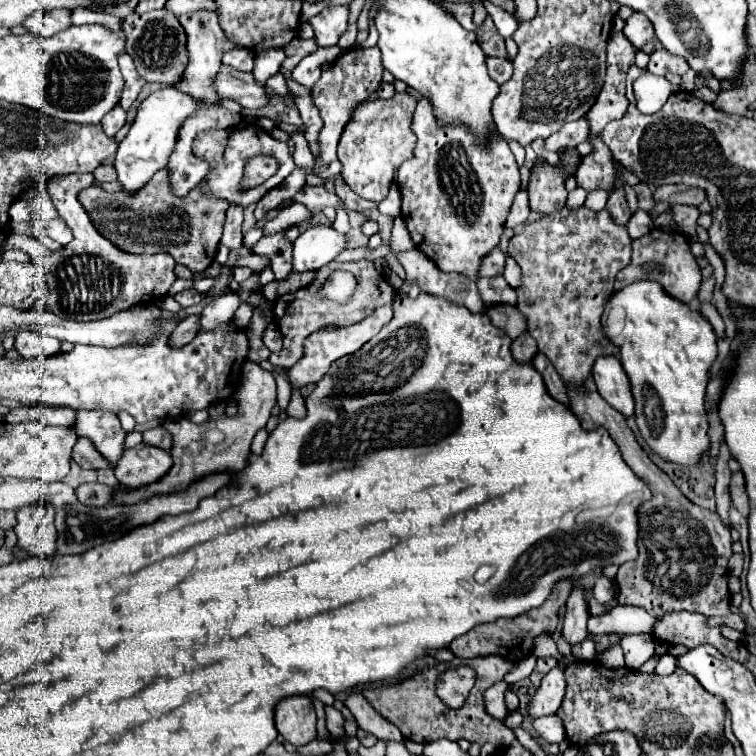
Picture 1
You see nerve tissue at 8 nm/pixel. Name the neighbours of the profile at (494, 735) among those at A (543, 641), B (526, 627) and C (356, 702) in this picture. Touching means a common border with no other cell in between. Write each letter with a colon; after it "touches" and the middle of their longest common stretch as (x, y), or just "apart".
A: apart
B: touches (497, 655)
C: touches (383, 715)

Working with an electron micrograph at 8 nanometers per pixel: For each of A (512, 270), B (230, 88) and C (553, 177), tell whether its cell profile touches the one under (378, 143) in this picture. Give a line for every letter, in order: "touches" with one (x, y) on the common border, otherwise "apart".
A: apart
B: apart
C: apart

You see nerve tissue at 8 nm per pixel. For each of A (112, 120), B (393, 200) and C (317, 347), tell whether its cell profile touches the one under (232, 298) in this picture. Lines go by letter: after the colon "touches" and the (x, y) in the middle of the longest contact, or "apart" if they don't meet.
A: apart
B: apart
C: apart

